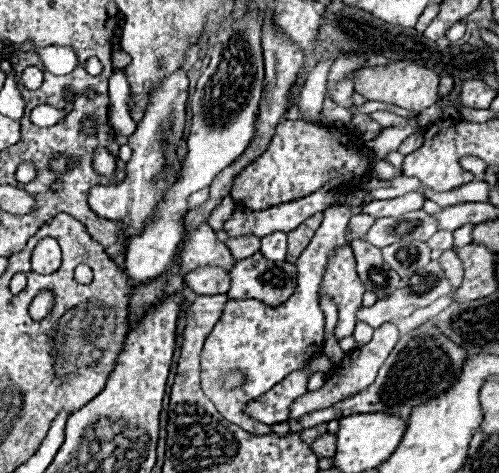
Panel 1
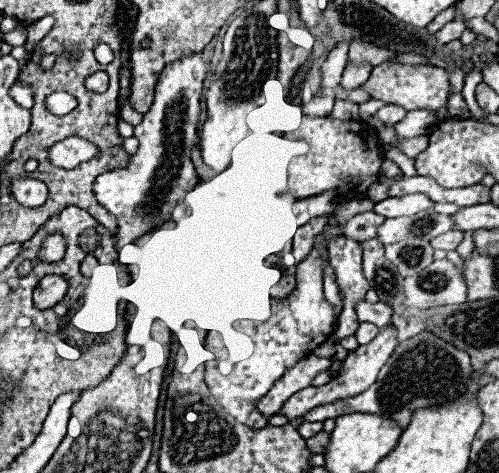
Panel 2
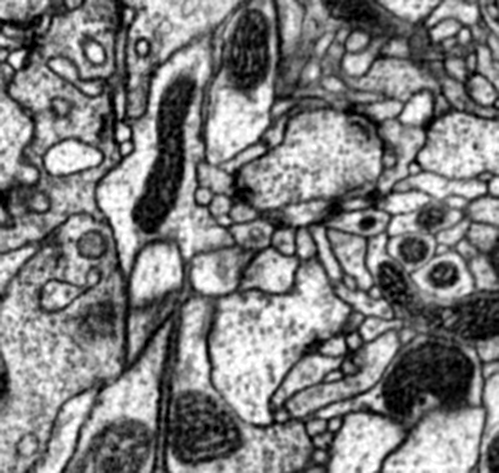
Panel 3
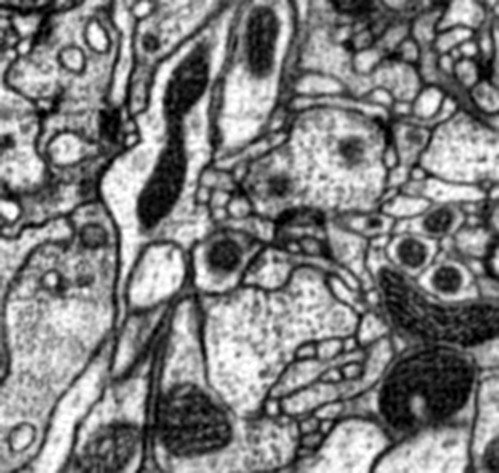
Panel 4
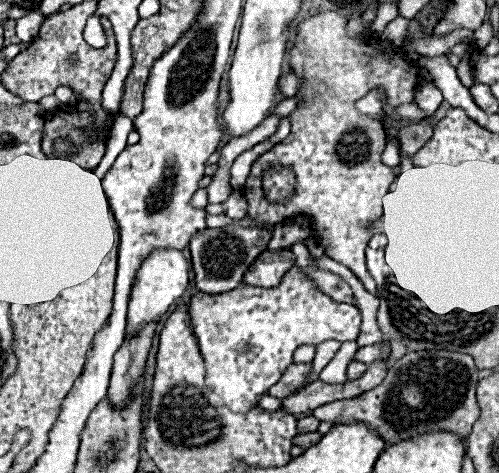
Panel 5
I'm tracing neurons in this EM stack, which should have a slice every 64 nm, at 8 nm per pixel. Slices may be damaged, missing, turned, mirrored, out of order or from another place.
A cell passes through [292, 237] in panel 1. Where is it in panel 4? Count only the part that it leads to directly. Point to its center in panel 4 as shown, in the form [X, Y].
[311, 247]

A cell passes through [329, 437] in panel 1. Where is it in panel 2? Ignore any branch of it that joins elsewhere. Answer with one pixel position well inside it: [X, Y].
[318, 445]

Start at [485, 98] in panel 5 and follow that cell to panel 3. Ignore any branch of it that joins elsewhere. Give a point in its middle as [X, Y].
[482, 91]

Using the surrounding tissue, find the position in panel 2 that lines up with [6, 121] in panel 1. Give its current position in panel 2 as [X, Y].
[16, 109]

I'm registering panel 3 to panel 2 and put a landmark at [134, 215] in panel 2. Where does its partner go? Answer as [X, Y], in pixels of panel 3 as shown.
[136, 219]

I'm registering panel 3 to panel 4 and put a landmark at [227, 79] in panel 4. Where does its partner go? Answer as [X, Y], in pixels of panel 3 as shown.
[220, 83]

